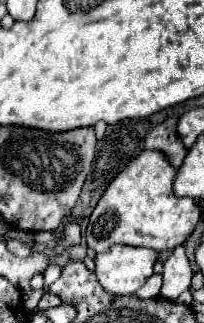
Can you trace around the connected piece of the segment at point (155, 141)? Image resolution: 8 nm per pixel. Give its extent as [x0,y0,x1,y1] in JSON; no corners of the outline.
[144,117,188,167]

